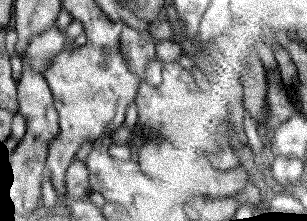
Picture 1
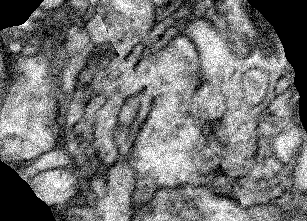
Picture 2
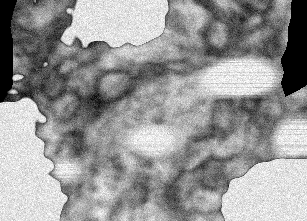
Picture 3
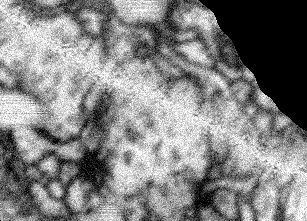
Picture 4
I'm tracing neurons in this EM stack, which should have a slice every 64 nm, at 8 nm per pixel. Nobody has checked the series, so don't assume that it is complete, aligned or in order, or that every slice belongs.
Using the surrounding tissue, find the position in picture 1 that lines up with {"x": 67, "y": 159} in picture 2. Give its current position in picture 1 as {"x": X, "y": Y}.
{"x": 212, "y": 15}

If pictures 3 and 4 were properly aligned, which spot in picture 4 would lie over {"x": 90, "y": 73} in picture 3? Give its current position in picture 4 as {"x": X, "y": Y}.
{"x": 67, "y": 150}

